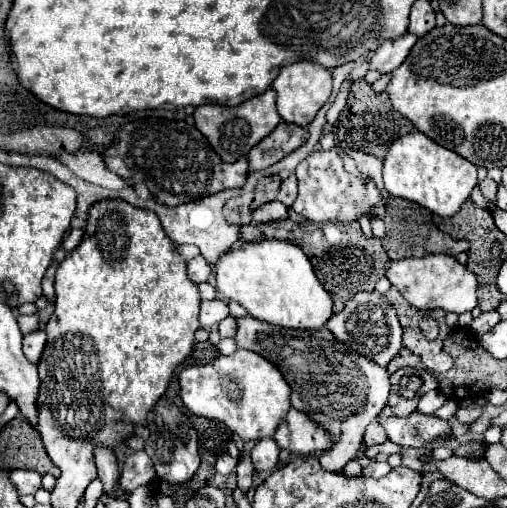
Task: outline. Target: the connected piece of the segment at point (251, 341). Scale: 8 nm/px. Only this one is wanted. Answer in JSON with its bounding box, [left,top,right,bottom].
[235,316,387,472]

